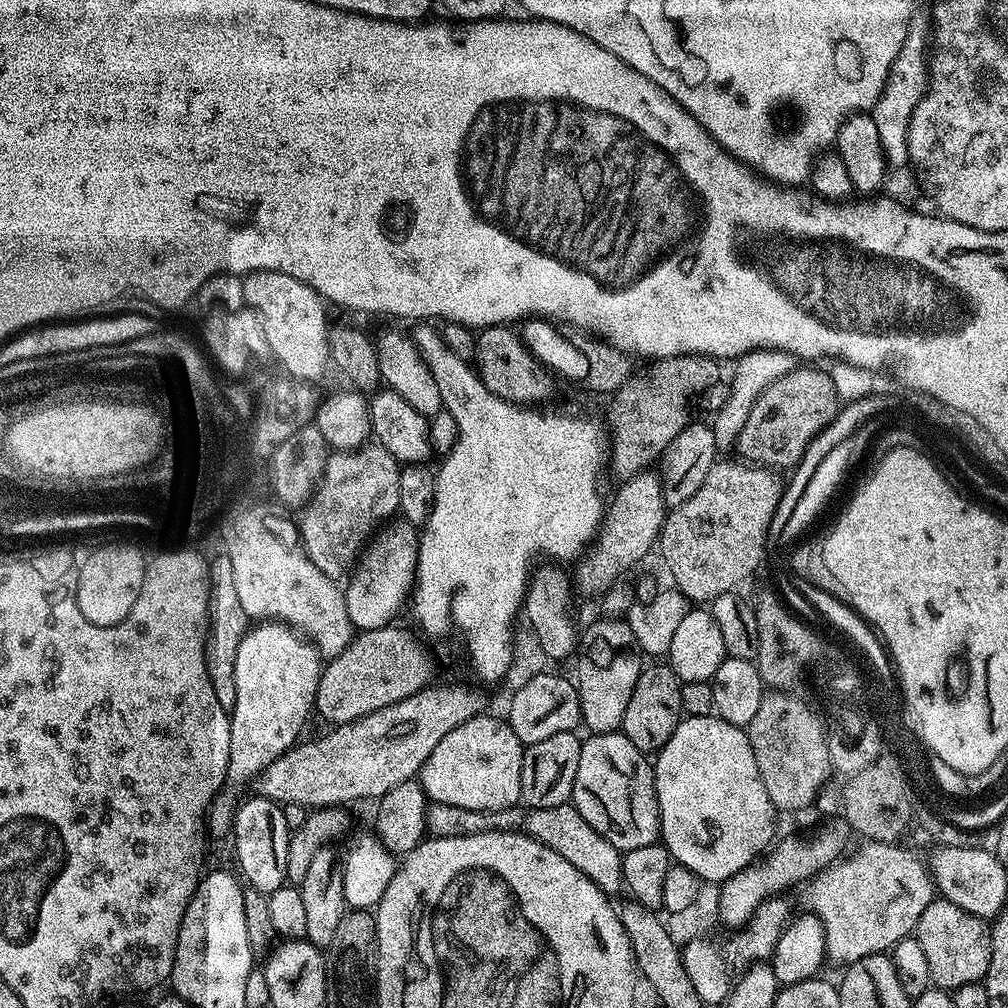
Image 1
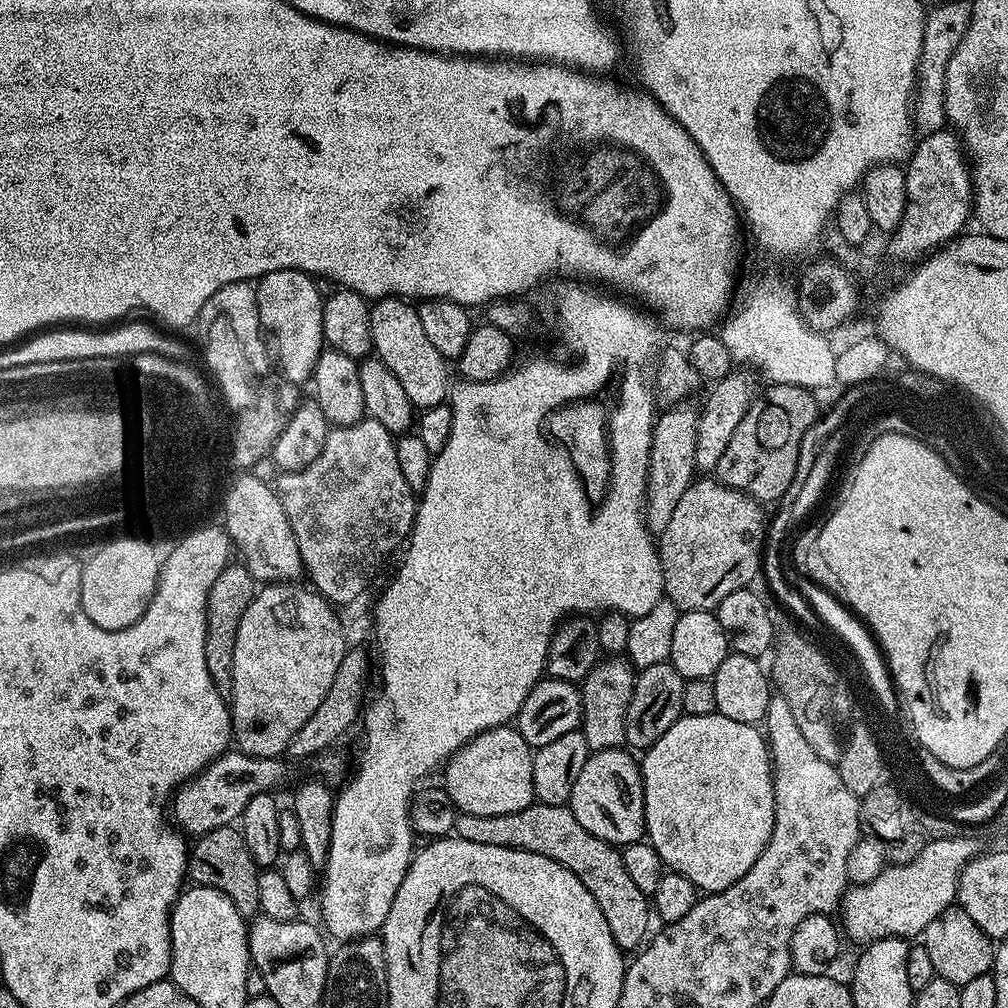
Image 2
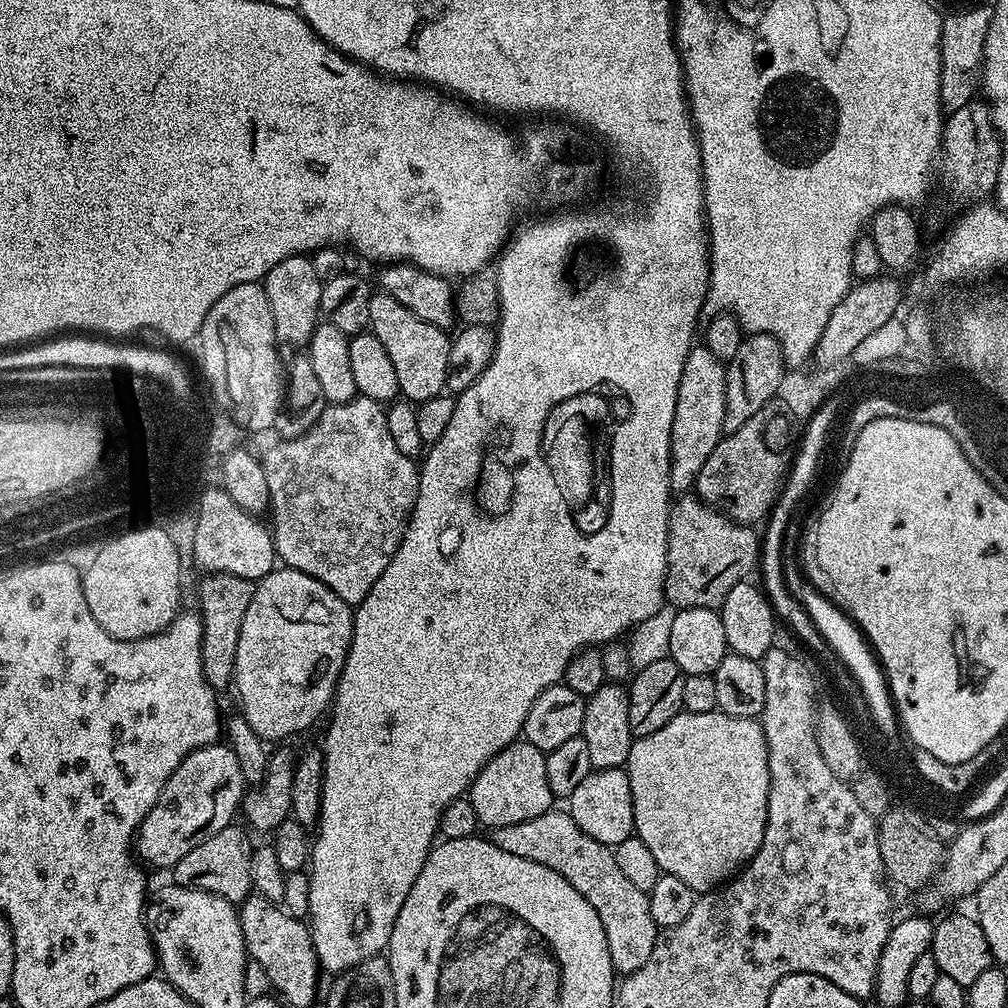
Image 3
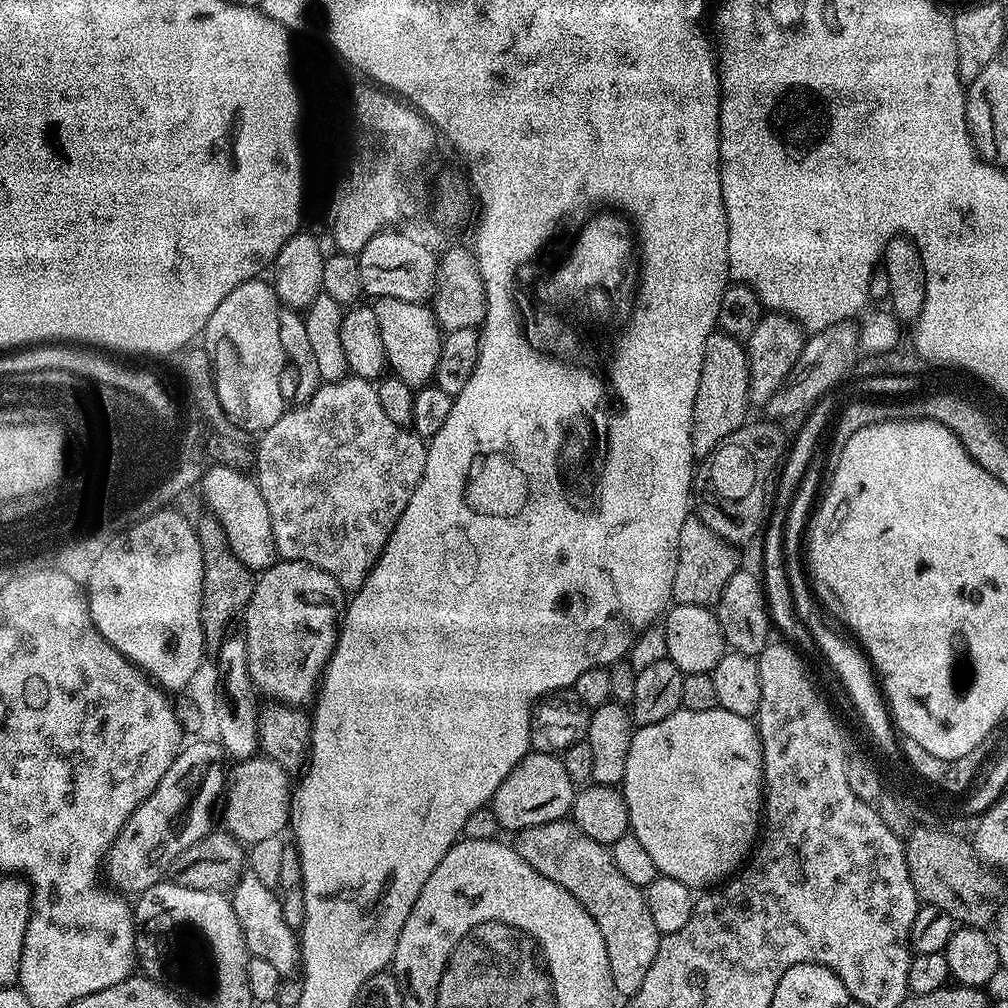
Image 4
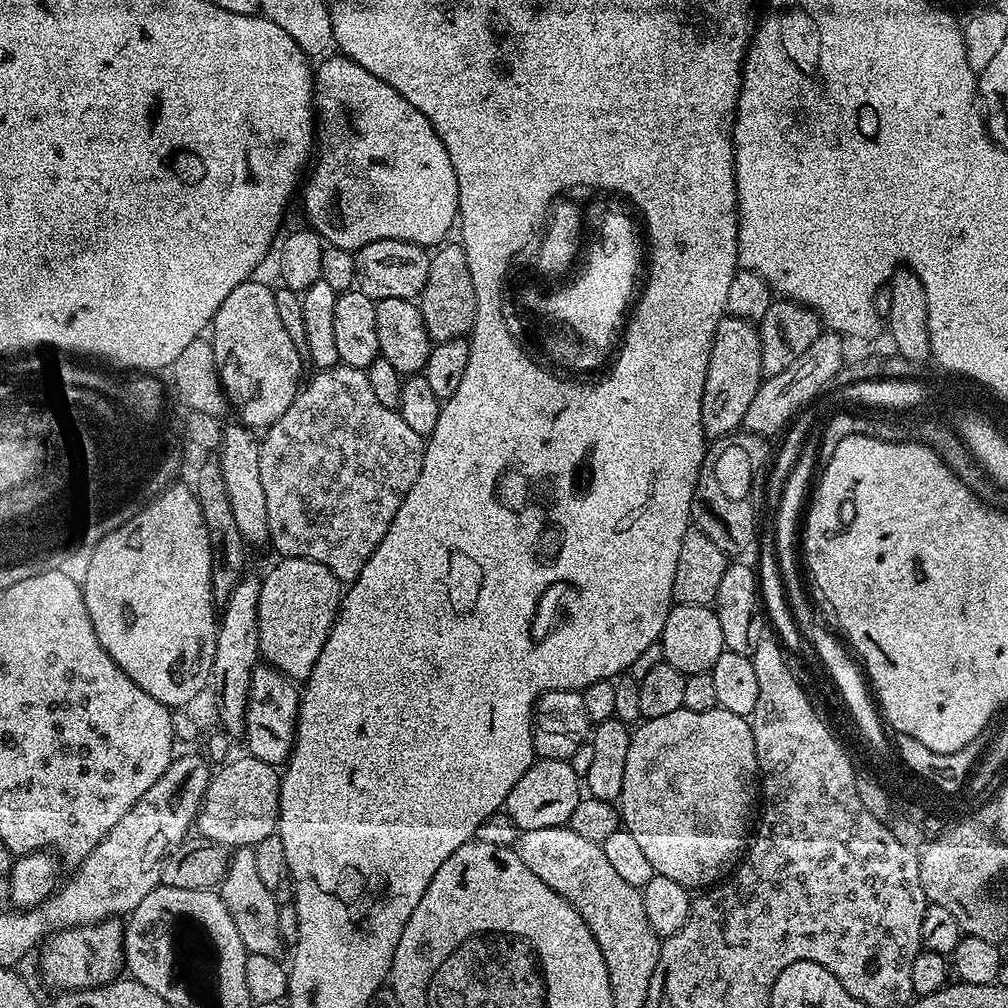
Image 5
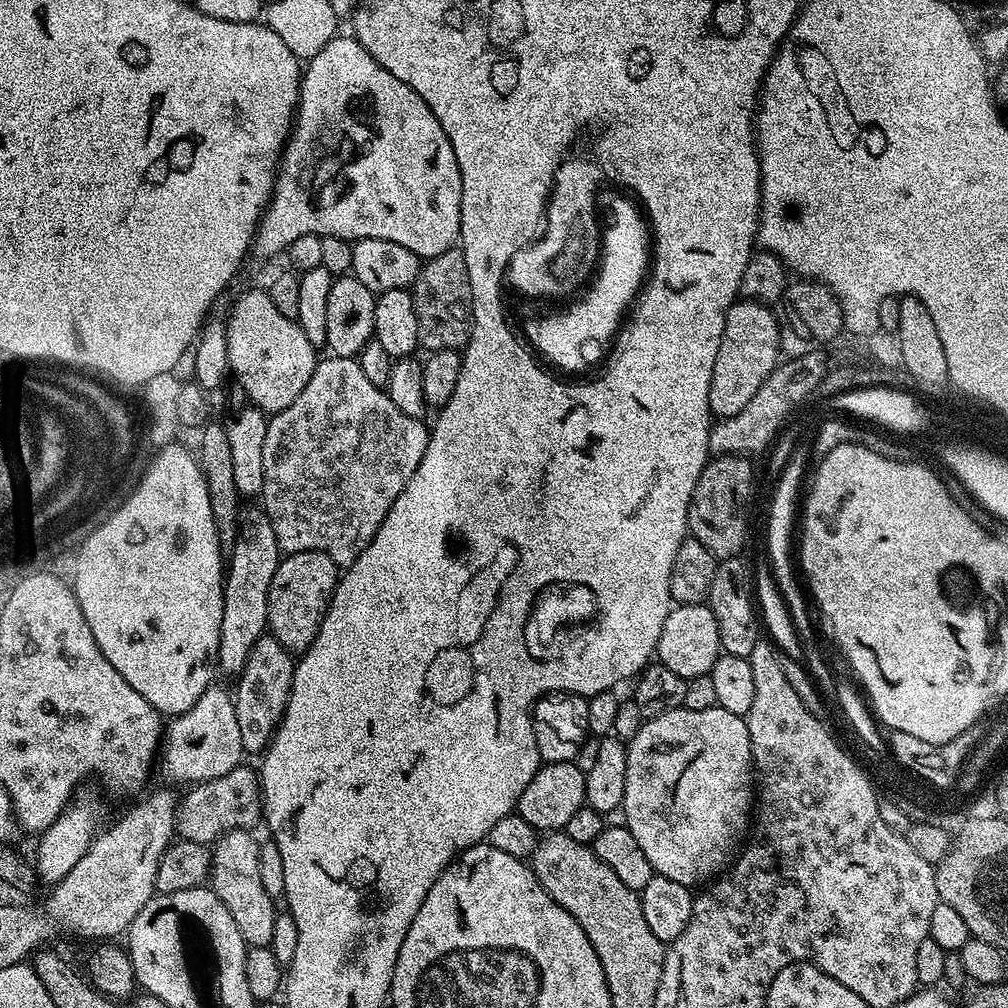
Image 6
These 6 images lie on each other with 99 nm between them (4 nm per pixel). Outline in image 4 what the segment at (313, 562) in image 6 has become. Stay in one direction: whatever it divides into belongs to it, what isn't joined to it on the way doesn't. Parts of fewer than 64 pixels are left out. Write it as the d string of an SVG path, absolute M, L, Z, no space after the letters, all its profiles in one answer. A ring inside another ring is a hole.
M280 560L259 573L254 594L242 613L246 658L252 684L261 697L287 706L304 706L315 697L324 668L336 645L338 625L342 619L342 589L326 570L318 570L301 560Z

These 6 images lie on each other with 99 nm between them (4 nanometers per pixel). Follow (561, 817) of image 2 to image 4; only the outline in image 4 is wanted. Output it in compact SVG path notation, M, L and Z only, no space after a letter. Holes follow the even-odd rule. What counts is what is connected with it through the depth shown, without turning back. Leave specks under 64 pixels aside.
M568 818L546 822L542 826L530 826L515 833L514 847L519 856L526 858L526 862L542 874L542 878L550 878L550 882L562 886L571 896L578 898L586 914L598 922L602 942L606 942L610 978L616 991L624 998L633 996L654 963L654 954L658 954L662 935L658 926L654 926L654 918L650 918L644 889L634 886L634 882L628 881L618 871L611 851L605 845L594 842L590 834L582 834L579 826Z

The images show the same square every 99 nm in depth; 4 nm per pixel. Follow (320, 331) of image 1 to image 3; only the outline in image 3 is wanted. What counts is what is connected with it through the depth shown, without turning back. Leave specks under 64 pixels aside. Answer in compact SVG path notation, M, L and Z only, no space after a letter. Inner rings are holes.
M307 255L291 256L271 268L262 283L270 301L270 314L274 314L274 330L281 341L288 344L307 345L314 334L320 311L322 278Z

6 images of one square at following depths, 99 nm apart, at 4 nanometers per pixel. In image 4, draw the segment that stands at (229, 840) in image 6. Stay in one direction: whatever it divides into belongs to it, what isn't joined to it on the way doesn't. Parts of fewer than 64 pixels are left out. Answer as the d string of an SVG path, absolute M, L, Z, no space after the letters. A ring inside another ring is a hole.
M245 874L232 889L230 899L249 953L271 962L281 977L288 978L295 968L297 971L301 967L300 942L297 929L286 926L286 918L282 918L281 897L276 895L273 889L262 886L258 878Z

